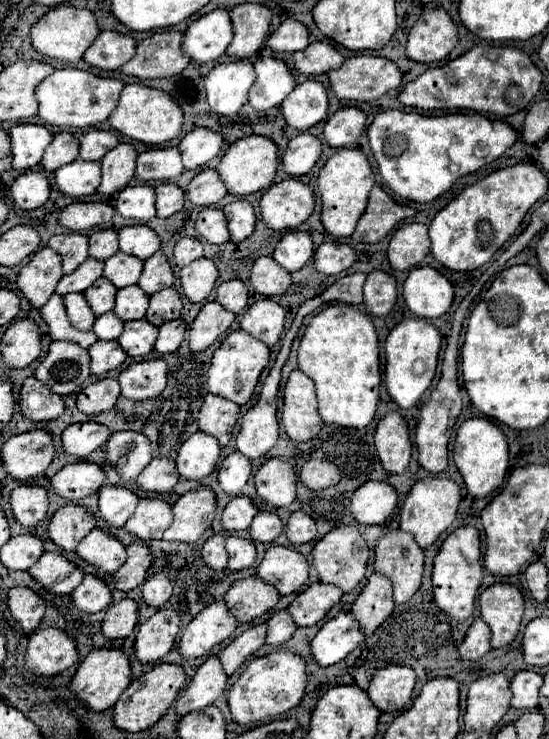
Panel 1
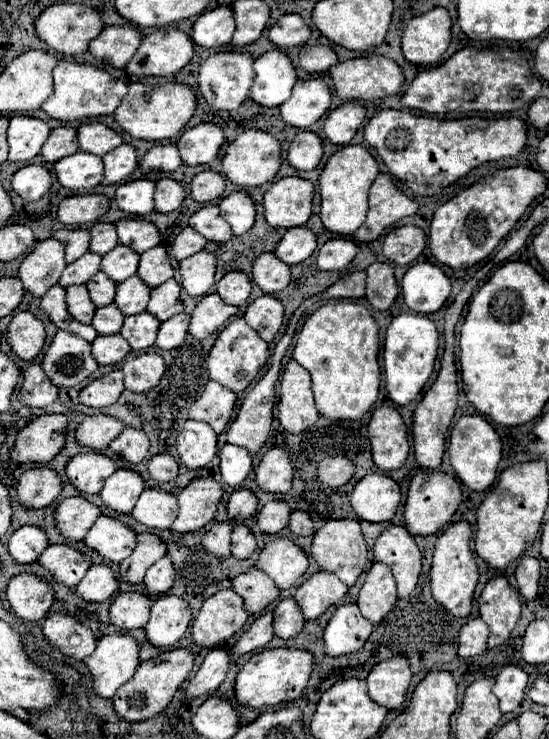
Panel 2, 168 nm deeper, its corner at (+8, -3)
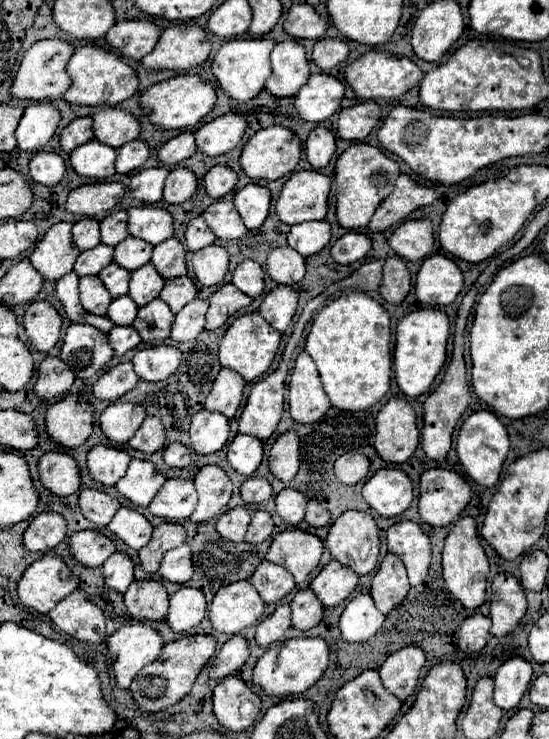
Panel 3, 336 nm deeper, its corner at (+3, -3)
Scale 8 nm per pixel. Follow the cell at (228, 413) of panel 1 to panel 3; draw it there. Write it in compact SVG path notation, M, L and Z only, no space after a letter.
M221 368L213 382L213 390L207 396L205 408L217 410L227 418L233 418L241 404L243 388L245 388L245 380L237 372L231 372L229 368Z

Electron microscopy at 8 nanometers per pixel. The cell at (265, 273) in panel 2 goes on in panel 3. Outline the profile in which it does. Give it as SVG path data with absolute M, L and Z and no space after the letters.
M277 248L267 258L267 274L277 284L299 284L305 276L305 258L293 248Z

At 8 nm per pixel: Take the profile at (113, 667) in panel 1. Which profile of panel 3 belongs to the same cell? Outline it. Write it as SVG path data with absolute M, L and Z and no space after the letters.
M135 622L121 626L109 640L109 656L113 660L115 680L127 688L137 672L161 656L163 636L149 624Z

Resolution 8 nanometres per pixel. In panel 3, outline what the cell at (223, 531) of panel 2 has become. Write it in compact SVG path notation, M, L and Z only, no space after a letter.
M243 504L227 510L217 520L217 532L231 542L241 542L245 538L247 526L251 524L251 510Z

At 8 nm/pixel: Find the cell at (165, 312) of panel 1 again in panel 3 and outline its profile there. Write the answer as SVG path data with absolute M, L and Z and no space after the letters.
M179 276L173 280L167 280L161 290L161 300L167 302L167 306L177 314L187 302L191 302L197 296L197 286L189 276Z

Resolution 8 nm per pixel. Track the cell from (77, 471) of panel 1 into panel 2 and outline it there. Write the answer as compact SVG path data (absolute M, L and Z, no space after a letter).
M96 452L78 454L66 464L66 476L70 484L82 494L98 494L104 482L114 472L116 472L114 460Z

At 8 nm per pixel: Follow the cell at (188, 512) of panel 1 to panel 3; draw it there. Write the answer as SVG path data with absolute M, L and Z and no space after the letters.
M203 466L195 476L195 490L199 494L199 504L191 514L191 520L205 522L219 516L229 504L233 482L223 468Z

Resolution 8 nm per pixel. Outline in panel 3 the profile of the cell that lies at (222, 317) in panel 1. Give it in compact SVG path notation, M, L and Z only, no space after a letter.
M223 284L209 298L209 312L207 312L205 330L221 328L233 314L237 314L241 308L245 308L249 304L251 304L251 298L245 296L239 288L235 288L233 284Z

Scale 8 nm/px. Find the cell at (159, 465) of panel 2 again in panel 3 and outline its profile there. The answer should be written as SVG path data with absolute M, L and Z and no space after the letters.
M173 442L165 448L163 460L169 468L187 468L191 464L191 450L185 444Z

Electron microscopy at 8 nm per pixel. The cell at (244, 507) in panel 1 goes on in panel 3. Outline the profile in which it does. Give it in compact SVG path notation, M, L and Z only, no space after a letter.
M251 476L241 486L241 498L245 504L261 504L273 496L273 488L263 476Z

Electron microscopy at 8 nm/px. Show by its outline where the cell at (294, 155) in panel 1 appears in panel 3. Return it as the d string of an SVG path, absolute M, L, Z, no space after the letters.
M317 126L315 130L311 130L311 134L305 142L305 154L307 154L307 160L311 162L313 168L317 168L317 170L325 168L331 162L335 150L337 150L335 136L329 128Z

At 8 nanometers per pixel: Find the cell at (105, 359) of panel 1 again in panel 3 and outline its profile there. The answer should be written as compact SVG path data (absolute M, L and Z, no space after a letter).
M115 326L109 332L109 340L113 344L113 350L117 356L125 356L129 350L133 350L137 344L141 344L141 336L133 326Z

